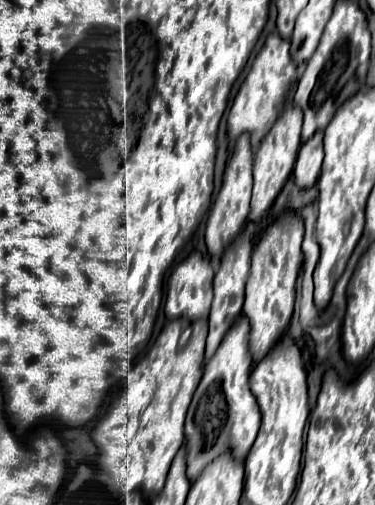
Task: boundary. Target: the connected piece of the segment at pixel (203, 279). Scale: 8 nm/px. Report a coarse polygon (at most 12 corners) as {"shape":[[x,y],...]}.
{"shape":[[199,251],[169,277],[165,317],[207,319],[213,267]]}

